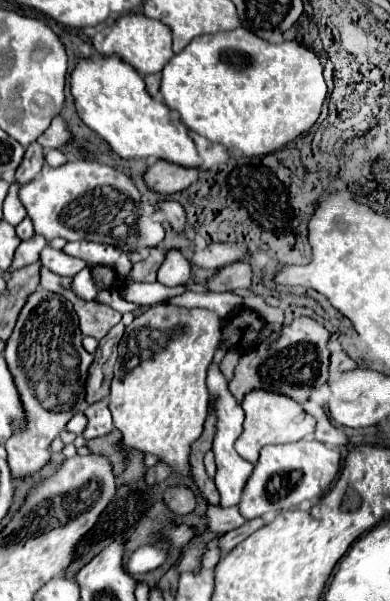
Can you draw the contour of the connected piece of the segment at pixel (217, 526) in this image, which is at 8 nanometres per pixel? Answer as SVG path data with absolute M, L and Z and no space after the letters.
M206 502L206 512L204 512L204 520L210 526L212 532L216 534L226 534L232 532L236 528L240 528L246 518L238 512L238 506L230 506L230 508L222 508L222 506L212 506Z

